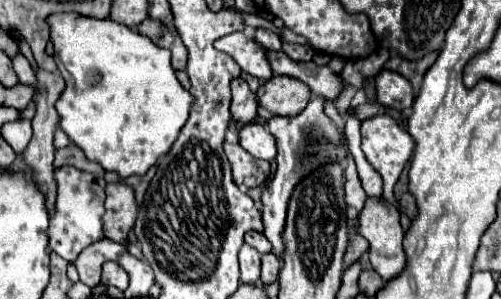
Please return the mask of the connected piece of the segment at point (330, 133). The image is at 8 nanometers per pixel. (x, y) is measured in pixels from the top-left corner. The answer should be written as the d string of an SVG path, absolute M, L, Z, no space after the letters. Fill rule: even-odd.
M314 96L310 100L310 104L298 116L272 116L268 120L268 128L278 144L278 156L276 156L278 168L276 168L272 182L262 192L262 204L264 204L262 218L264 218L264 234L272 242L274 254L282 256L284 244L282 244L280 234L284 230L286 208L288 208L288 200L290 200L294 186L324 162L330 162L330 160L344 162L346 148L342 146L340 132L336 130L332 120L324 114L322 98L318 98L318 96Z

